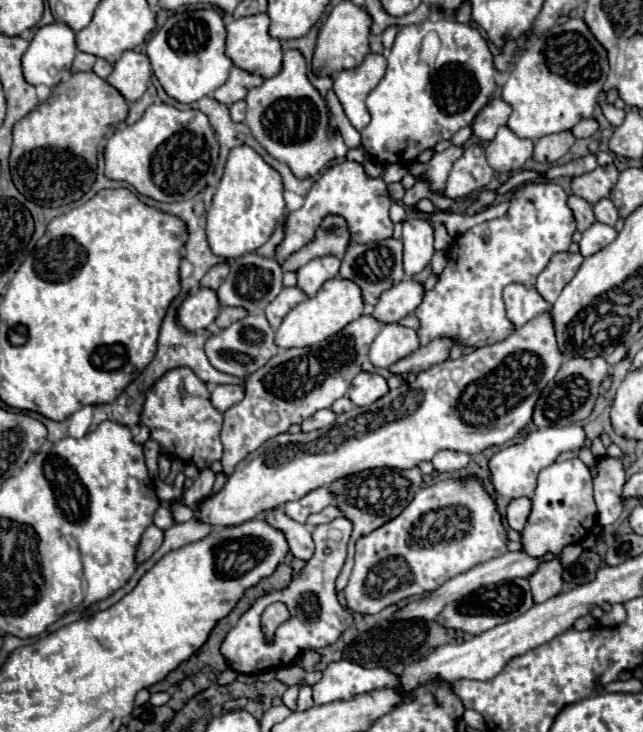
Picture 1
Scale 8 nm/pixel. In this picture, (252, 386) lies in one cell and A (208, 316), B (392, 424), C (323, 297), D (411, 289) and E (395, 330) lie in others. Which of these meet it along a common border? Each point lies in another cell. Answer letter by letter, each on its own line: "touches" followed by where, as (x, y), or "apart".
A: apart
B: touches (251, 452)
C: touches (325, 338)
D: touches (375, 318)
E: touches (372, 341)

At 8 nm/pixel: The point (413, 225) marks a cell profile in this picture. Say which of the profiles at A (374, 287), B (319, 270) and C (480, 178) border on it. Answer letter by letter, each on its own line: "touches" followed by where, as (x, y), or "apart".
A: touches (402, 259)
B: apart
C: apart

